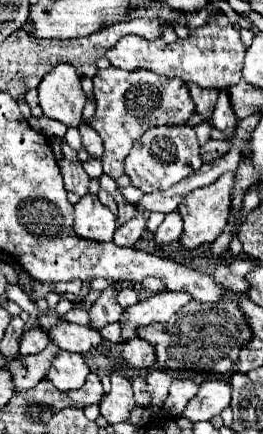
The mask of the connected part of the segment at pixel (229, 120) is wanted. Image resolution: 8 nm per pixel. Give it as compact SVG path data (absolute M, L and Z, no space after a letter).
M221 89L219 91L219 99L217 99L217 105L215 105L215 113L213 113L213 125L221 131L227 133L227 139L231 141L233 133L235 133L235 123L237 123L237 117L233 113L233 105L229 105L229 91L227 89Z

